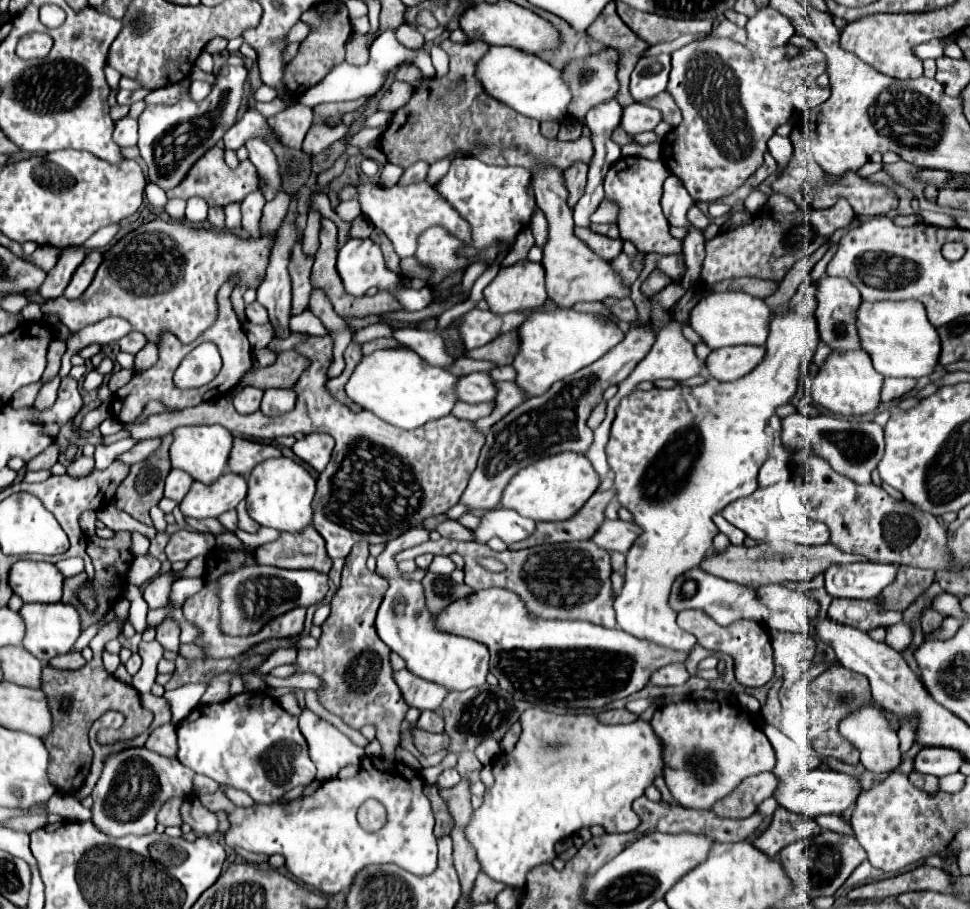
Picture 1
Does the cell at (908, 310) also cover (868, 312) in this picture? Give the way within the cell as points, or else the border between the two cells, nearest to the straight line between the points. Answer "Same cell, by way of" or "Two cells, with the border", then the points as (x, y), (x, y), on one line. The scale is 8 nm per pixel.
Same cell, by way of (888, 311)

